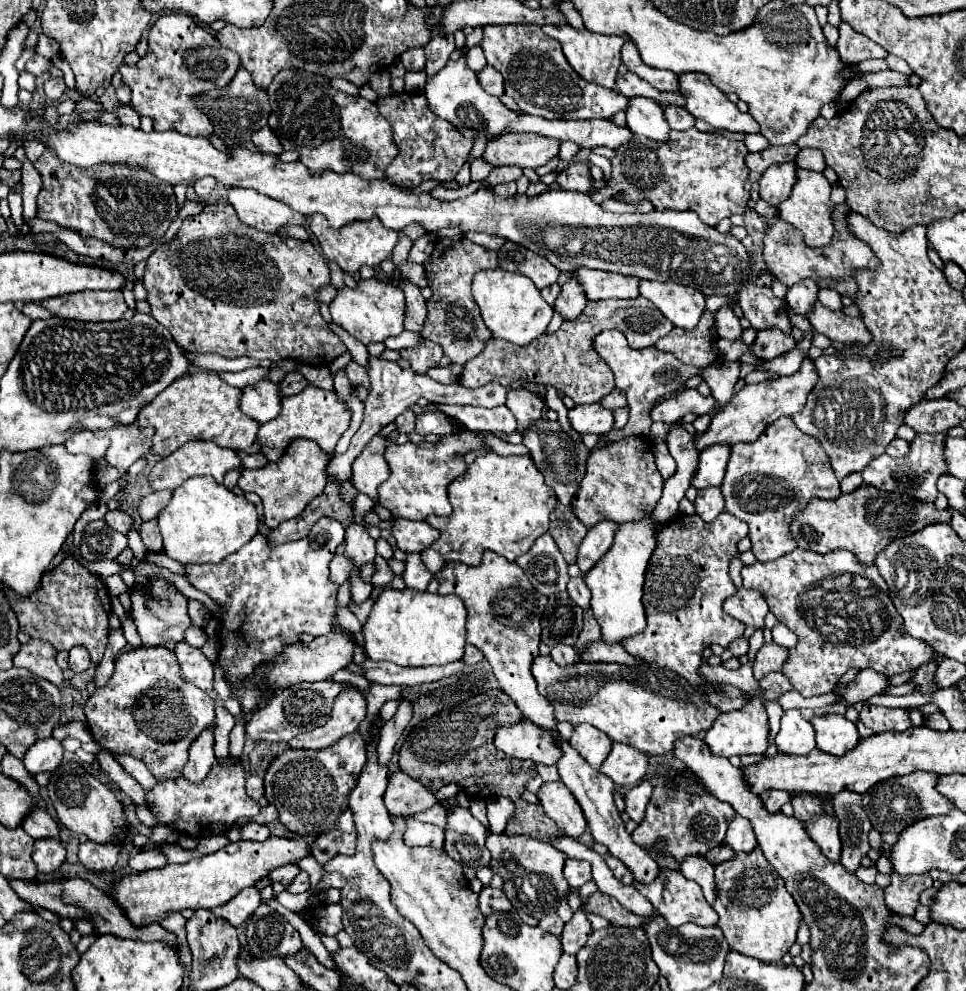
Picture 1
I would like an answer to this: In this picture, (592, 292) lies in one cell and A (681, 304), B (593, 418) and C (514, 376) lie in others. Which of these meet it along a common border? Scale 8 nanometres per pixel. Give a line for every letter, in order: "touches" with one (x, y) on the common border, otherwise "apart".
A: touches (638, 288)
B: apart
C: touches (614, 298)

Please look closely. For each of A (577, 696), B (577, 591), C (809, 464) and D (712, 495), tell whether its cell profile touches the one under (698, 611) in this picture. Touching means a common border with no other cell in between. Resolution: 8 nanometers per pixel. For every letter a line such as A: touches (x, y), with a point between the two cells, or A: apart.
A: touches (673, 671)
B: apart
C: touches (739, 519)
D: touches (708, 521)

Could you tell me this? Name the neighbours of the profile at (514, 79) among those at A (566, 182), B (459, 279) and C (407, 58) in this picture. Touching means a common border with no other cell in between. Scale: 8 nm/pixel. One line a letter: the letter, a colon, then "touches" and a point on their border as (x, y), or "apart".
A: apart
B: apart
C: apart

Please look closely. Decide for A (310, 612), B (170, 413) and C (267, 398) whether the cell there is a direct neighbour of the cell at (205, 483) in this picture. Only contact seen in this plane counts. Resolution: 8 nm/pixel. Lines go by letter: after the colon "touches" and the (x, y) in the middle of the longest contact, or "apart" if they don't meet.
A: touches (227, 556)
B: apart
C: apart

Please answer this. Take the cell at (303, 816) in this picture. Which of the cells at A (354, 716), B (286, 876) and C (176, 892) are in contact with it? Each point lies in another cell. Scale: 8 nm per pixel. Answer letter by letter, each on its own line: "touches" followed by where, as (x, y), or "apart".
A: touches (326, 747)
B: apart
C: touches (301, 836)

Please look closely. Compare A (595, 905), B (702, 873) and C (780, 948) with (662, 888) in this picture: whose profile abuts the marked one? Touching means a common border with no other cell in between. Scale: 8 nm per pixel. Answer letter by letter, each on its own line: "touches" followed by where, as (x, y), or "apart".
A: apart
B: touches (699, 885)
C: touches (716, 914)

